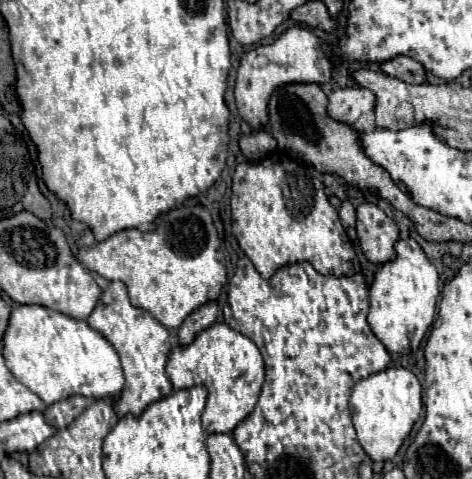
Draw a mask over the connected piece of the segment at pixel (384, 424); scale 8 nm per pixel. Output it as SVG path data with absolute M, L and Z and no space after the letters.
M391 366L383 372L359 380L349 400L349 410L359 444L373 462L385 462L397 454L403 440L413 428L413 422L419 418L421 408L421 384L417 376L403 366Z

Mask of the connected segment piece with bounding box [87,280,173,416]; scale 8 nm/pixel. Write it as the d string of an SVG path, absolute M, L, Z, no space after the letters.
M109 282L87 322L93 330L101 332L113 344L121 358L121 366L125 372L125 388L117 404L113 404L119 416L139 416L153 400L159 400L161 396L169 396L173 392L173 384L169 382L165 372L169 354L173 350L173 344L169 342L169 332L147 310L137 308L129 302L123 282Z

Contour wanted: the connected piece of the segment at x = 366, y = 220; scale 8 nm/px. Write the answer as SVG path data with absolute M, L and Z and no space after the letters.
M365 202L357 208L357 236L369 262L385 264L395 258L399 228L379 206Z

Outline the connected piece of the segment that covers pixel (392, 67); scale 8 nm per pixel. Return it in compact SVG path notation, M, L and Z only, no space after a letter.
M395 56L387 62L381 62L379 70L393 76L393 78L409 82L409 84L425 84L427 82L425 68L419 62L411 60L409 56Z

